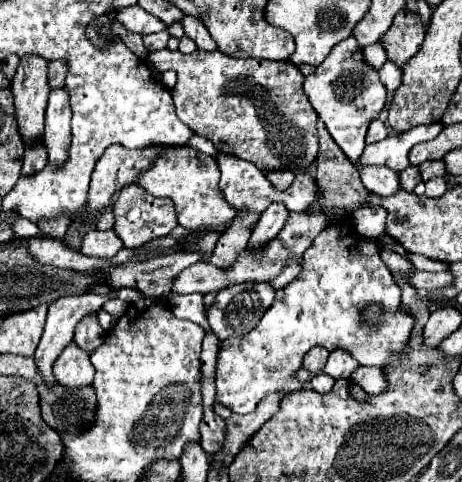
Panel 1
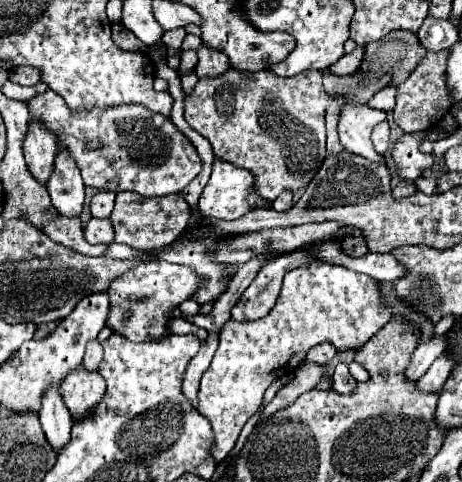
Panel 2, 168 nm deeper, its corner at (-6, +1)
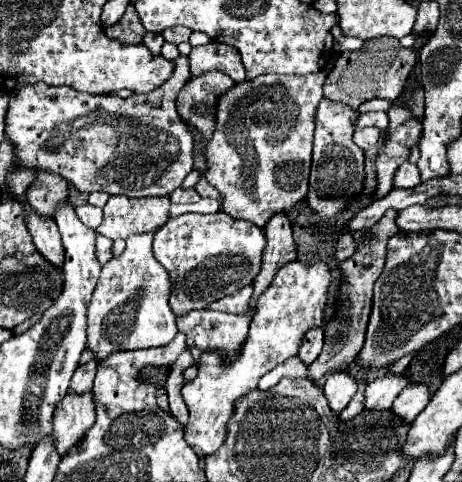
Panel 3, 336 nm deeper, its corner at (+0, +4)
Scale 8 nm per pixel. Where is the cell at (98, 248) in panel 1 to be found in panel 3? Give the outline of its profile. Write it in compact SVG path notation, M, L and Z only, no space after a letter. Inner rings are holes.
M80 205L80 207L76 207L76 215L90 229L98 229L98 225L102 223L102 209L96 209L92 205Z

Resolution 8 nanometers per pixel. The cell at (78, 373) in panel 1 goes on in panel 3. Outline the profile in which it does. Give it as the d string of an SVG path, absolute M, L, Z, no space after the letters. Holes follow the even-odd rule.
M68 391L64 401L60 401L54 409L54 437L58 453L68 453L68 449L82 439L82 435L88 431L94 419L96 405L92 391Z

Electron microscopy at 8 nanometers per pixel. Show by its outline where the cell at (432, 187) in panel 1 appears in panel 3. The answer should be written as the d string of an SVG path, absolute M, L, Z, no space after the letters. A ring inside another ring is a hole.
M406 161L404 165L400 165L396 177L394 177L394 187L398 189L412 189L418 187L422 183L420 179L420 171L416 165L412 165L410 161Z

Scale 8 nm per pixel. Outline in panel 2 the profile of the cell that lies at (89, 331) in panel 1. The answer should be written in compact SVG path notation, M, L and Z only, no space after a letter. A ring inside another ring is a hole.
M92 340L88 342L88 348L86 348L86 356L84 356L84 368L88 372L98 372L98 366L102 362L102 344L98 340Z

